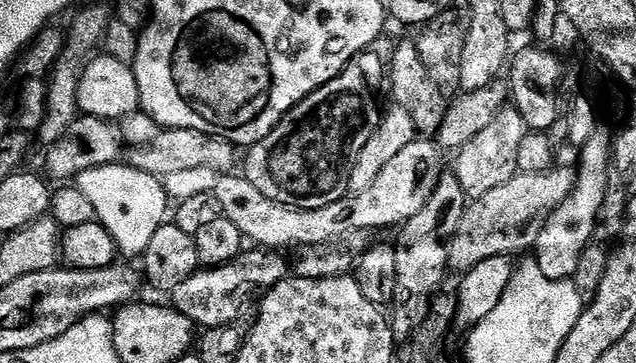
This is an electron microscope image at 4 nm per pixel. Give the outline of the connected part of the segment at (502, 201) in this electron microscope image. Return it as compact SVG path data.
M553 166L548 172L523 173L518 171L511 182L495 186L483 198L472 201L466 207L449 244L449 266L455 273L470 272L479 262L496 256L509 256L513 252L525 252L536 245L539 234L554 210L573 193L577 173L572 167Z

